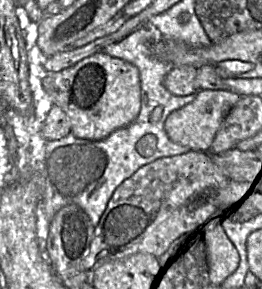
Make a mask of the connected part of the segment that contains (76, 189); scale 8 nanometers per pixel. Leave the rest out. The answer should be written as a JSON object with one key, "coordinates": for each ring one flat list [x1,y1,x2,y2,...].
{"coordinates":[[142,25,123,40,106,46,104,52,138,68,141,80,140,113,131,124,115,130,102,140,82,139,70,132,62,139,46,143,43,160,43,209,50,221,61,208,76,204,88,214,92,224,96,226,115,190,138,169,156,159,189,151,187,146,175,143,169,138,165,130,165,121,173,111,192,102,196,92,177,96,167,90,165,78,172,64,154,46,151,33,146,30,146,26]]}

